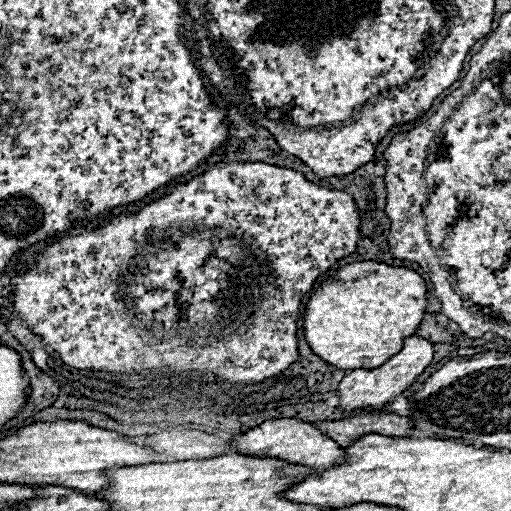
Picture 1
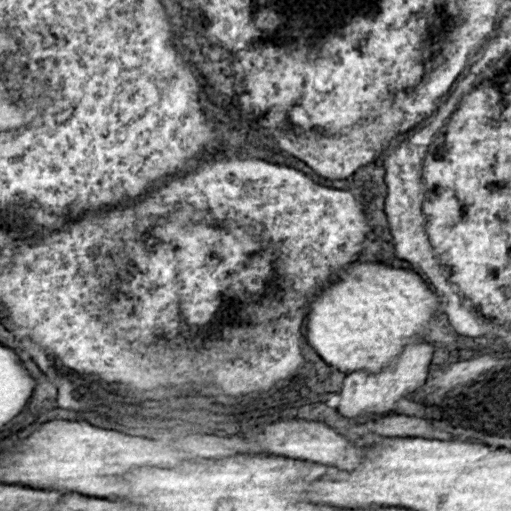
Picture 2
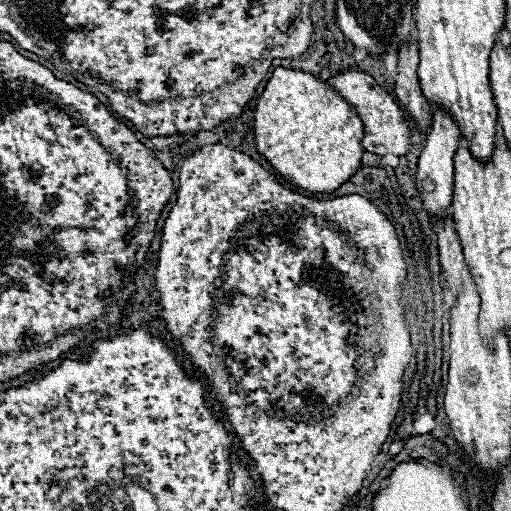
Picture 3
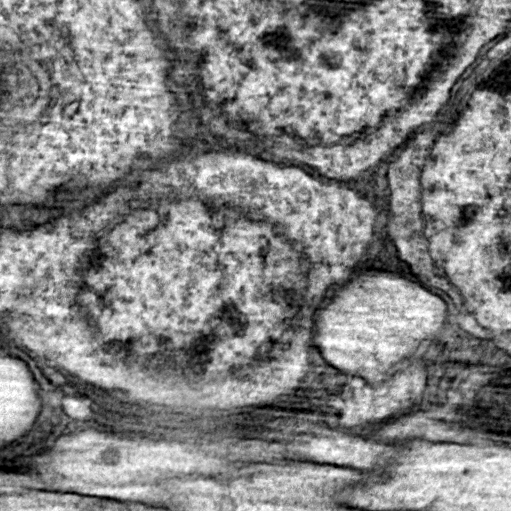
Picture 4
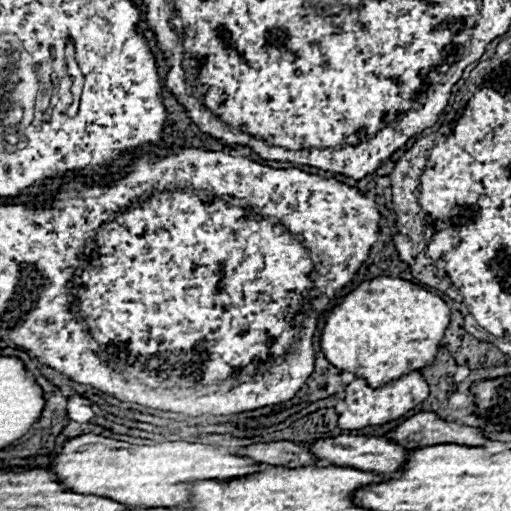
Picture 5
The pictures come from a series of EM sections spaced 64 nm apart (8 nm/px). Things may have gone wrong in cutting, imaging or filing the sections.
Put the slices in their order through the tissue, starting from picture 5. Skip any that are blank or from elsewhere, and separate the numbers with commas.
5, 4, 3, 2, 1

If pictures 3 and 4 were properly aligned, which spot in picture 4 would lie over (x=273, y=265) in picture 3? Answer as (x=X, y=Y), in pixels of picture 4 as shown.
(x=244, y=272)

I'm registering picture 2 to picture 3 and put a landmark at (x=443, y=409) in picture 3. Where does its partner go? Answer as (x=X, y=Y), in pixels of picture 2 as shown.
(x=82, y=424)

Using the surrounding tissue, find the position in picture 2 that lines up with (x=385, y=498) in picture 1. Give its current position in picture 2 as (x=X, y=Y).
(x=385, y=498)

